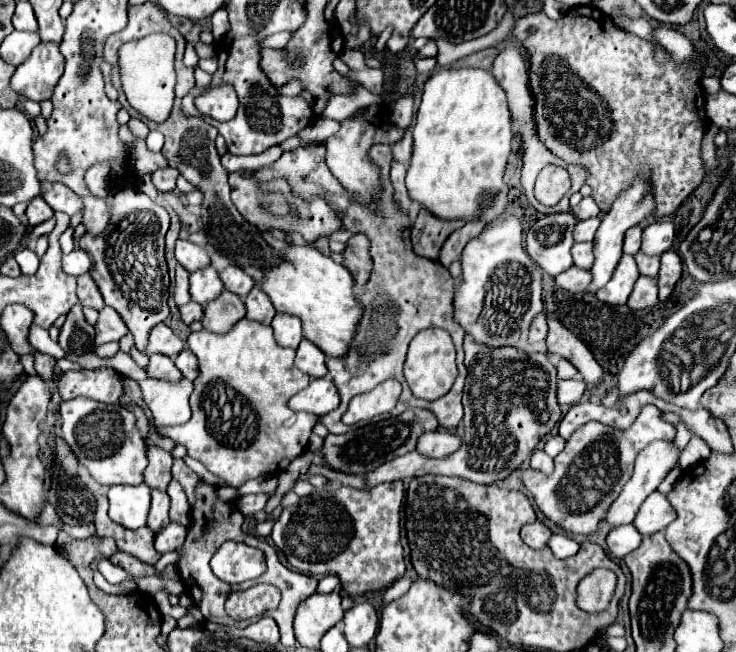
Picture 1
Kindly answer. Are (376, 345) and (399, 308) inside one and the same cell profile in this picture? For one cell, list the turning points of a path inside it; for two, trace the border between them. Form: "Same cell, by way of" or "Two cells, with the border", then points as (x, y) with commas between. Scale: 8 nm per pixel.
Same cell, by way of (387, 325)

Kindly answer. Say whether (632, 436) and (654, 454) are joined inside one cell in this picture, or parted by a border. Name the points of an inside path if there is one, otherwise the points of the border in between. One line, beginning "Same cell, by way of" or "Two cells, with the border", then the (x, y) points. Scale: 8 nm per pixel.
Two cells, with the border (604, 516), (607, 509), (613, 504), (613, 501), (621, 494), (627, 481), (633, 476), (635, 461), (639, 453), (652, 442), (660, 440), (672, 441)

